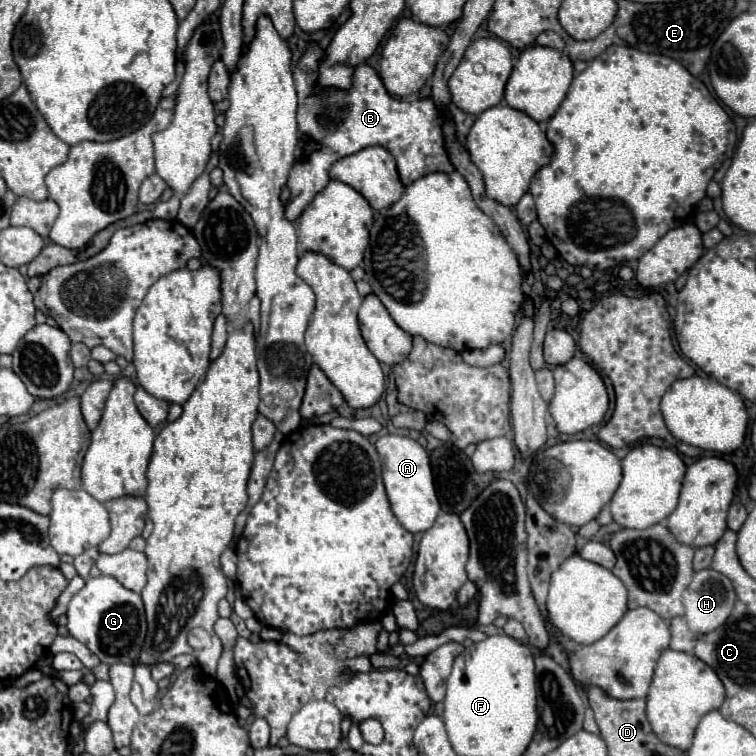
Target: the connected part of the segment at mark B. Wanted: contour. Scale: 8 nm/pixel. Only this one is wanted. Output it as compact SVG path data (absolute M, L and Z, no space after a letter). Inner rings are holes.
M314 44L308 46L306 54L294 68L294 82L298 90L298 128L300 132L320 142L320 150L310 154L306 160L294 164L288 176L290 200L284 204L286 218L294 222L302 210L314 200L314 196L328 184L330 166L368 146L384 146L394 154L398 164L398 174L402 182L408 186L414 180L422 178L430 172L452 172L446 158L446 150L442 146L442 118L436 110L432 98L414 100L414 102L400 102L392 98L382 80L378 78L376 70L368 64L360 64L354 72L354 86L350 90L318 90L316 88L316 72L318 60L322 58L322 50Z

